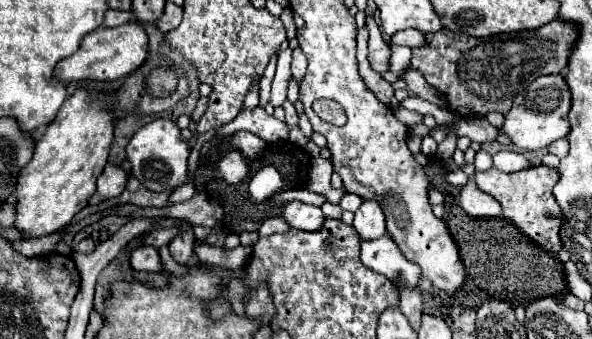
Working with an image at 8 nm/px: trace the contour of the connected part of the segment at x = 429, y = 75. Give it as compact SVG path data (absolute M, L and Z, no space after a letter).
M554 19L544 27L526 31L524 39L506 33L476 39L448 29L430 33L426 39L428 45L412 49L410 63L446 97L450 111L460 117L486 115L490 111L506 115L512 107L512 99L534 79L560 73L568 65L568 53L572 51L572 41L576 41L576 25L564 25L564 21Z

